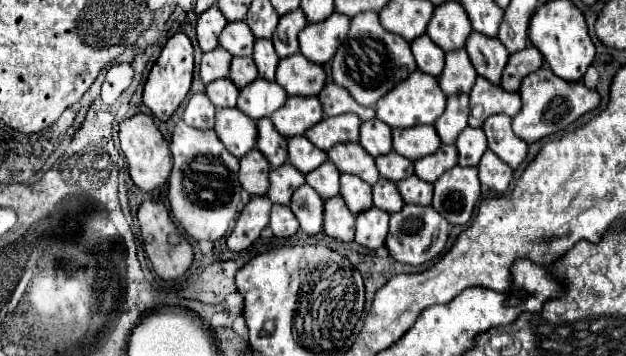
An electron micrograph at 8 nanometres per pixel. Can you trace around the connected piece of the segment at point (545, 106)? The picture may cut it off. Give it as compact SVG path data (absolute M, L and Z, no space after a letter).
M546 66L524 78L520 86L520 98L522 110L512 118L512 130L526 144L564 130L574 120L578 120L586 112L592 112L600 104L600 96L596 90L586 88L582 82L564 82L562 78L556 78L556 74L552 74L552 70L548 70Z

